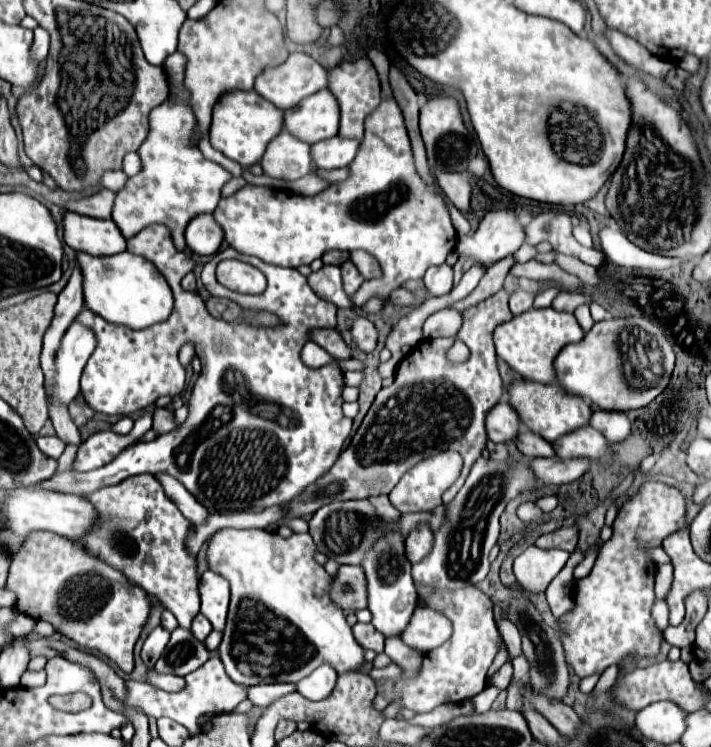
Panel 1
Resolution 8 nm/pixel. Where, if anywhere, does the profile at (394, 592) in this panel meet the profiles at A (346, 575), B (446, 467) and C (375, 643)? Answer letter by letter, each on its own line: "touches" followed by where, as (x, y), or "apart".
A: touches (366, 584)
B: touches (392, 504)
C: touches (377, 629)

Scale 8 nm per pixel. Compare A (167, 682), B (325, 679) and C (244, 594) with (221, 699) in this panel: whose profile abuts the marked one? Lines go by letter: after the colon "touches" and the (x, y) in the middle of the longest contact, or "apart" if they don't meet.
A: touches (183, 687)
B: apart
C: touches (228, 674)

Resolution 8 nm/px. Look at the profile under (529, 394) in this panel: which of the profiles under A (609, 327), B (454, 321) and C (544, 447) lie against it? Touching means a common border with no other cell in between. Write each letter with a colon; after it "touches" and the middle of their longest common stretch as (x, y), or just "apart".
A: touches (575, 394)
B: apart
C: touches (537, 434)

